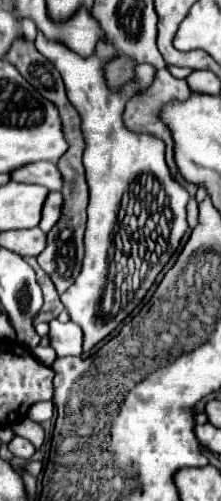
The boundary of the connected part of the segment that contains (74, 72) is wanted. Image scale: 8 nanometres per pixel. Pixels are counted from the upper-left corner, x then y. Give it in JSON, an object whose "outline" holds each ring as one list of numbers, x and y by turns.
{"outline":[[43,33,37,35,35,47,41,55,49,57,61,73,67,97,81,117,85,139,83,165,89,185,85,257,81,273,61,295,61,303,69,311,71,321,83,329,83,353,89,353,135,311,177,251,189,229,189,193,169,173,165,163,165,143,157,141,157,137,129,133,129,129,121,125,121,113,127,99,153,83,157,71,153,71,151,65,137,65,137,79,113,93,107,89,103,67,117,55,115,47,101,43,93,57,79,57,57,41,45,41]]}

